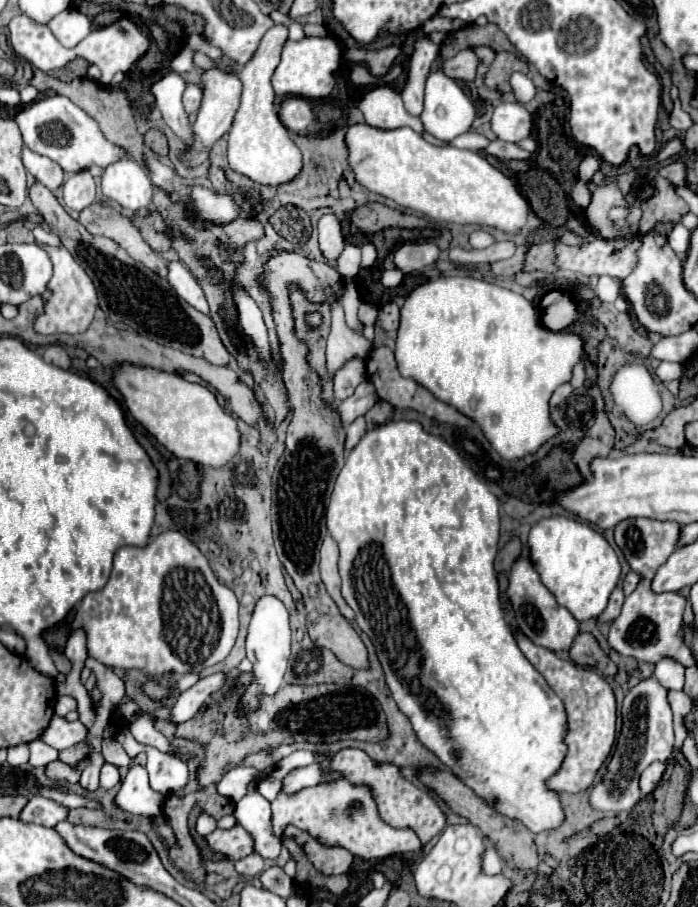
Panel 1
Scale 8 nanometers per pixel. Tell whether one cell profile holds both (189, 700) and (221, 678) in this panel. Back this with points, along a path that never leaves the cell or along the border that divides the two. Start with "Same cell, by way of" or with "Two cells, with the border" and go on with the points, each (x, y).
Same cell, by way of (194, 697)

